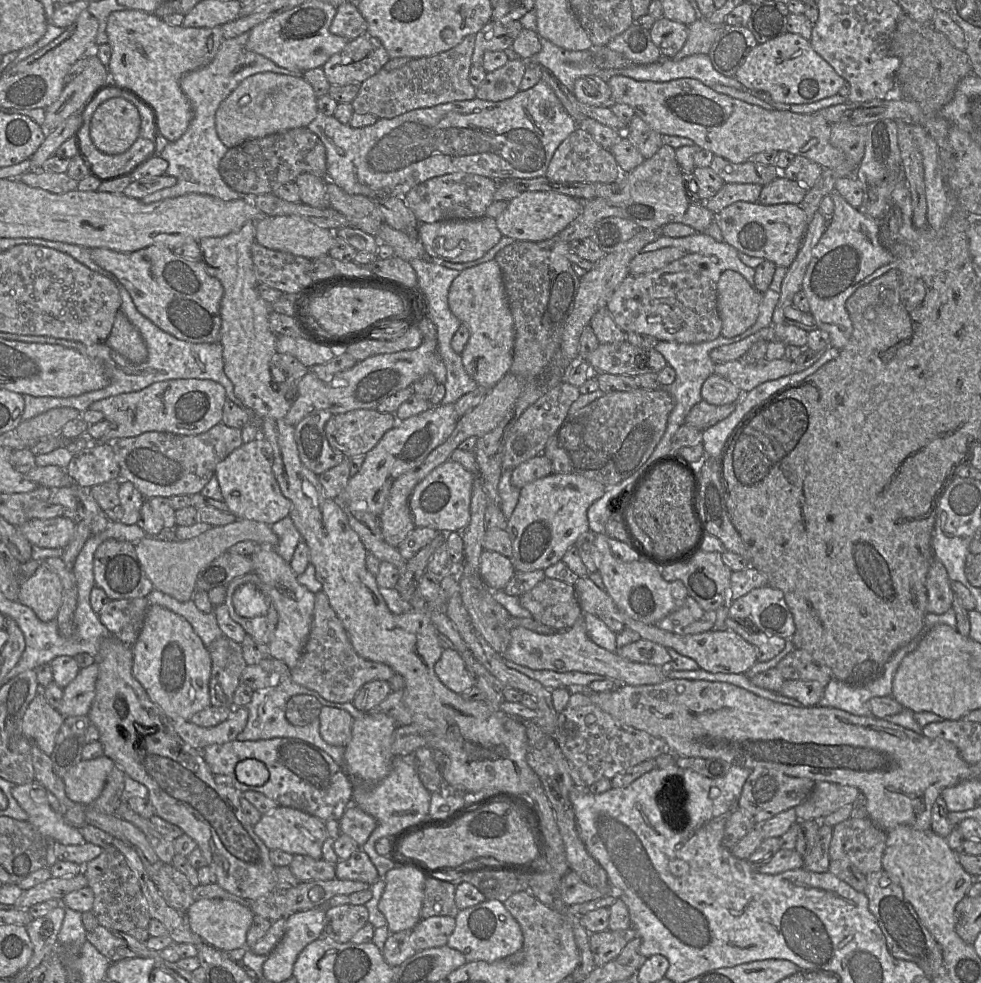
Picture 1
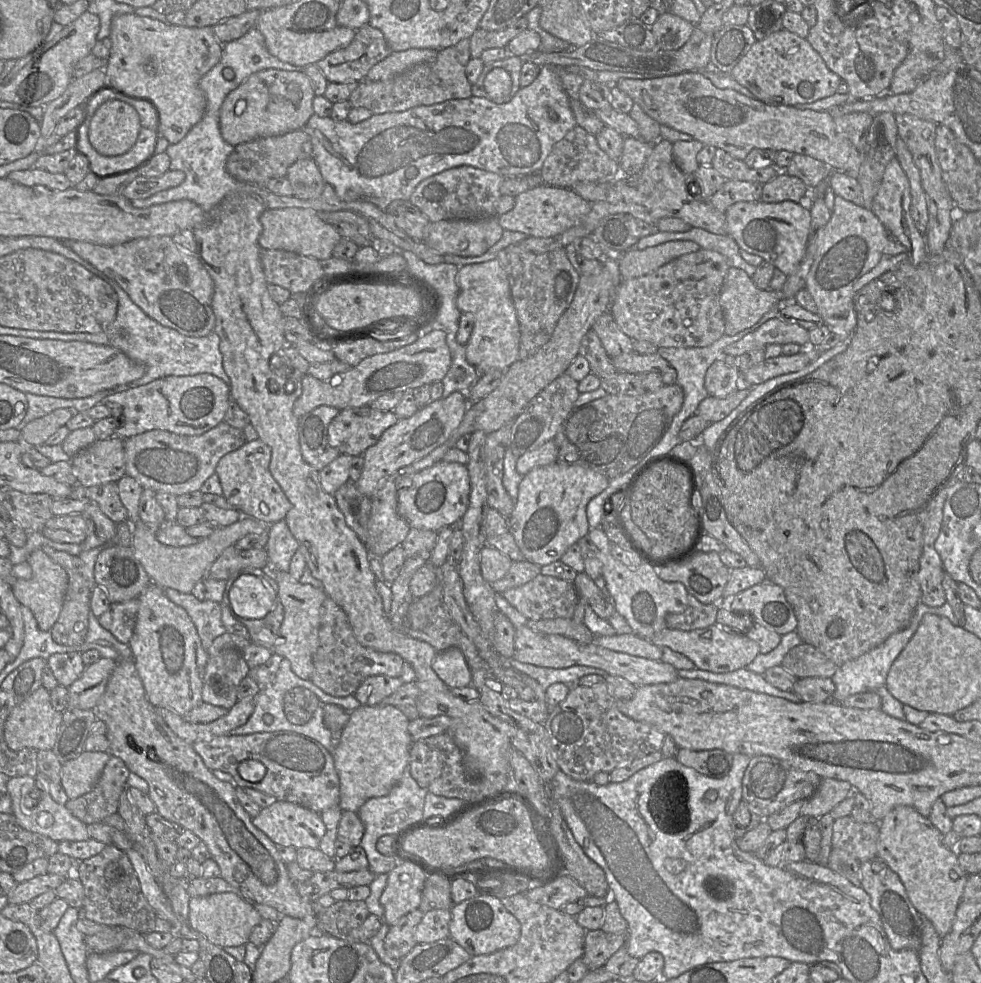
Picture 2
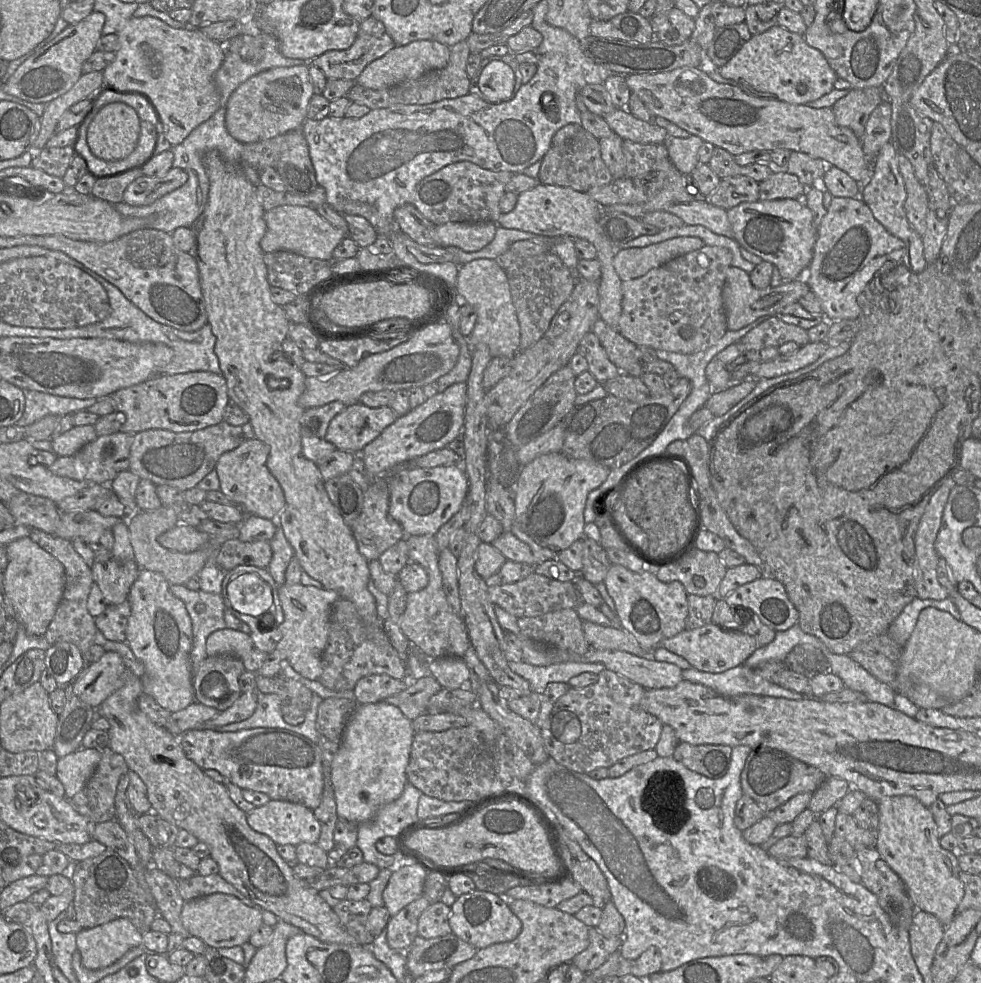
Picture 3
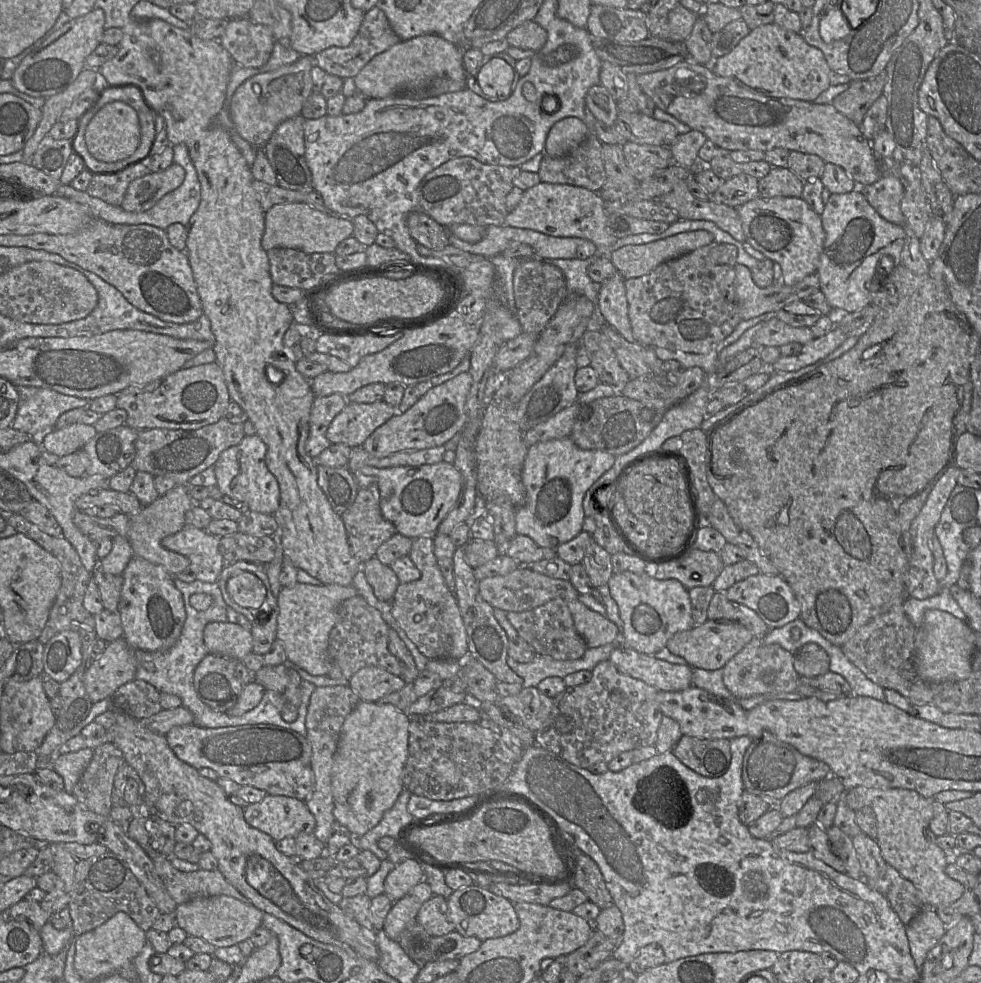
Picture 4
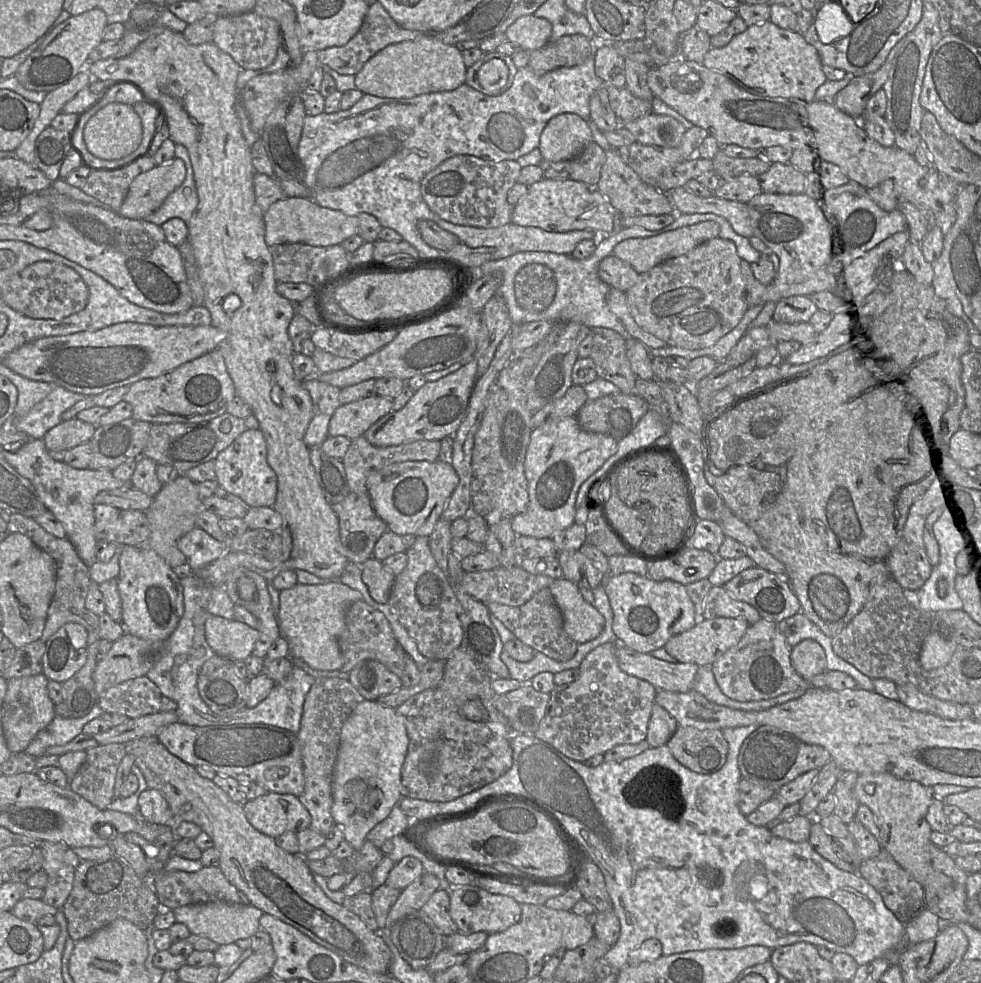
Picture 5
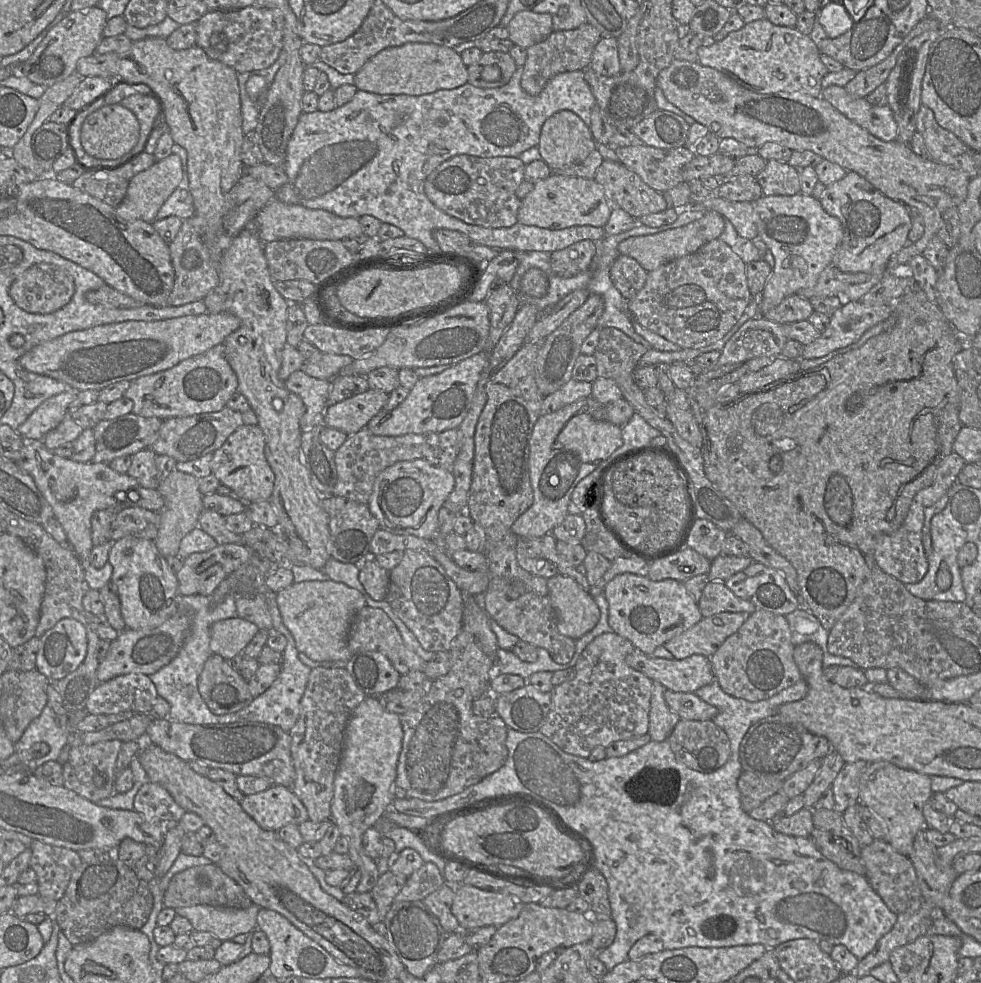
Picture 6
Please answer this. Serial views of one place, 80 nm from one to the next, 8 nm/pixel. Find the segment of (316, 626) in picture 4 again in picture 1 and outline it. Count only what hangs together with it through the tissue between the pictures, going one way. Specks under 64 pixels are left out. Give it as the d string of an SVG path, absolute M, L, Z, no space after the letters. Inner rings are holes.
M258 547L251 555L254 571L261 581L268 586L268 592L273 600L273 604L278 613L278 623L274 631L273 639L268 644L270 656L283 661L290 669L294 668L302 655L303 649L307 643L310 628L313 620L313 611L315 603L315 593L301 585L297 580L297 575L279 554L274 551L274 547Z

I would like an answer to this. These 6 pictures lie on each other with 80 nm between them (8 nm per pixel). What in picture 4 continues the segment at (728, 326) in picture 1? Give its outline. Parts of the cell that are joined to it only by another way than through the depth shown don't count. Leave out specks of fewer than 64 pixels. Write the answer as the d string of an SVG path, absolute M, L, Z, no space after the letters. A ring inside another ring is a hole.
M737 263L735 271L735 288L742 320L762 314L775 315L786 305L821 291L817 273L811 274L793 285L774 283L761 288L753 281L751 269L747 266Z

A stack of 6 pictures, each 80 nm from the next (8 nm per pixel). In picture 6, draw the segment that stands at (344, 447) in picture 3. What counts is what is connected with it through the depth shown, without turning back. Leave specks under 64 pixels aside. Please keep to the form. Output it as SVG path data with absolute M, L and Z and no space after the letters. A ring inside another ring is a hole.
M376 389L328 405L324 411L323 425L340 430L347 435L367 427L369 421L383 410L389 394Z

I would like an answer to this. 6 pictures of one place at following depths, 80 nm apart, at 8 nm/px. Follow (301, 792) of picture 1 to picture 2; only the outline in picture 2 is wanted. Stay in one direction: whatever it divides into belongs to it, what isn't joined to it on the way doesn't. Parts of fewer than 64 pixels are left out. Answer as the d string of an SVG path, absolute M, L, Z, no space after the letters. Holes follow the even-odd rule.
M291 731L258 732L247 735L223 735L192 744L205 766L232 776L233 784L242 789L254 789L292 802L321 814L339 805L340 782L332 753L319 742ZM245 760L257 760L266 767L266 775L259 782L241 778L238 765Z

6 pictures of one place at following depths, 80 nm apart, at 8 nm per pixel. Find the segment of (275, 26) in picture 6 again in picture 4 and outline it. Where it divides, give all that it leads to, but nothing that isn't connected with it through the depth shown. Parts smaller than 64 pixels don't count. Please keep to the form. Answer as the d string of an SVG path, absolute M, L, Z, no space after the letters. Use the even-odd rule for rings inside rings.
M243 17L228 20L219 42L235 64L259 68L270 58L275 38L268 26Z

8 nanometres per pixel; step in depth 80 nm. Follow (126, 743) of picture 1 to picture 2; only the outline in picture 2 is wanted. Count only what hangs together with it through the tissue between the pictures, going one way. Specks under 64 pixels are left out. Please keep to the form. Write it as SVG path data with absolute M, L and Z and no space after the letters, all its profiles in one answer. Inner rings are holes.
M133 659L118 660L103 695L92 708L96 719L107 726L108 753L121 758L130 772L148 784L148 796L155 805L155 812L164 819L194 833L207 846L210 858L220 868L220 877L245 897L258 904L276 909L280 916L304 919L318 931L318 903L303 899L292 883L285 864L279 856L277 845L252 824L252 818L241 806L232 782L218 780L209 770L192 745L179 738L155 711L149 702L142 680Z

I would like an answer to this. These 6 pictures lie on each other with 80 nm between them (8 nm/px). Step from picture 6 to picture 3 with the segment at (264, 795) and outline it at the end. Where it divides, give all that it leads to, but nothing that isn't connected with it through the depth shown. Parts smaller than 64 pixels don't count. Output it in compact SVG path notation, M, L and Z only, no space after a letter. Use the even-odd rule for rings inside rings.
M273 800L247 814L249 826L270 837L277 845L317 843L321 826L308 807L285 800Z

